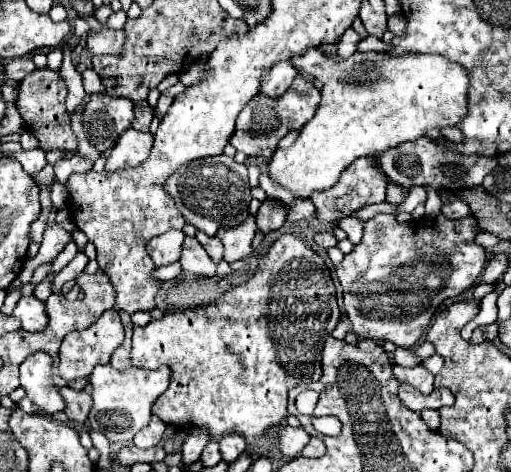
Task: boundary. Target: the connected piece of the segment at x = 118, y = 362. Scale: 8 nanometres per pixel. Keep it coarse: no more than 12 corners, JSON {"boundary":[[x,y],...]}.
{"boundary":[[124,320],[126,340],[116,348],[110,366],[118,370],[131,367],[132,320]]}

